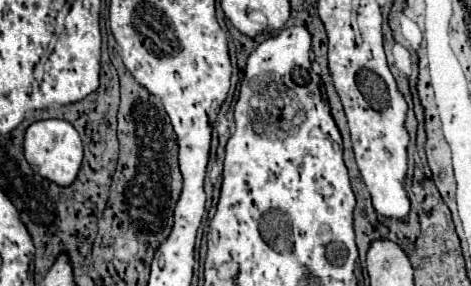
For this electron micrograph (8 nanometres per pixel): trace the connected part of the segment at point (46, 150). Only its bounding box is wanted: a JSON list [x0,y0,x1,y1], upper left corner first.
[25,120,83,186]

